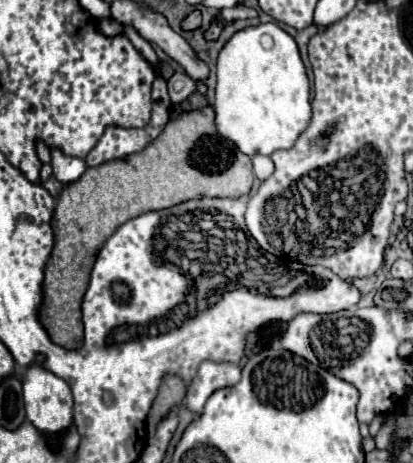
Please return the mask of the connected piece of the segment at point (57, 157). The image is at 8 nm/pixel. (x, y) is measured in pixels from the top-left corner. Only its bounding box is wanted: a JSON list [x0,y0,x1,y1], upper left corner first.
[51,147,87,185]

